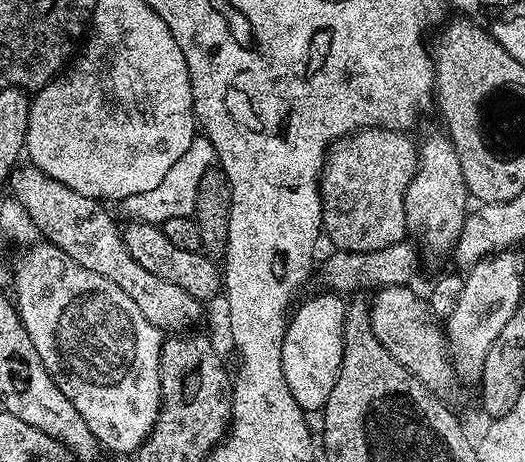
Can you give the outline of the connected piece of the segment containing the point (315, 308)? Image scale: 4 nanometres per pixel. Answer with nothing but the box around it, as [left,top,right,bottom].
[283,291,346,412]

